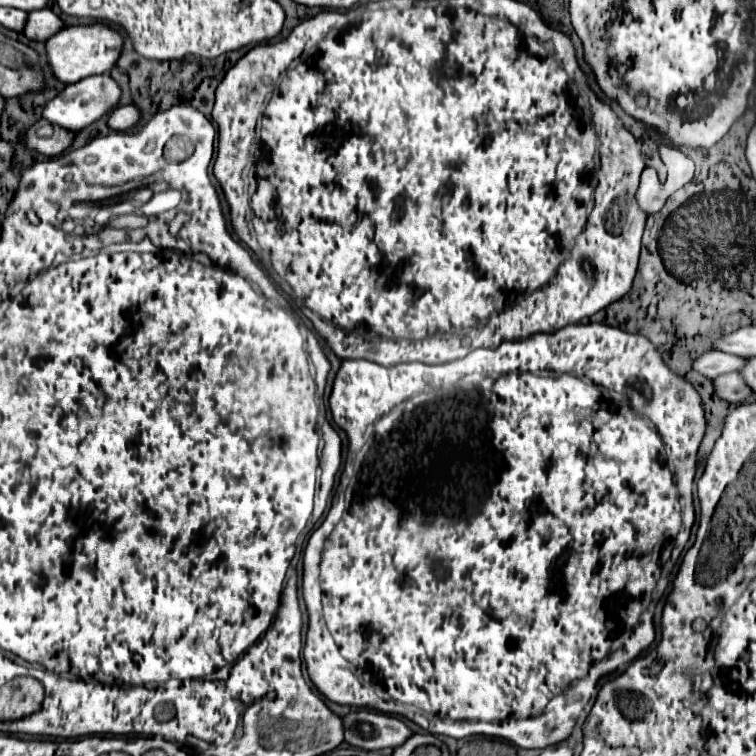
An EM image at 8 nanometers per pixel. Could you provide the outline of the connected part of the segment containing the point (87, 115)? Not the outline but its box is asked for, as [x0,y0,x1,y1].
[42,73,120,131]

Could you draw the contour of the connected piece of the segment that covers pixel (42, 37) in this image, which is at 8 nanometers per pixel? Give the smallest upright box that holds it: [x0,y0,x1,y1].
[24,9,64,41]

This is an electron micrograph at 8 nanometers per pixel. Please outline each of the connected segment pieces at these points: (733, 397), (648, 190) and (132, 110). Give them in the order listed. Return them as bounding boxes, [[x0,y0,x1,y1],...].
[[712,373,752,403],[636,167,670,217],[108,105,138,131]]

